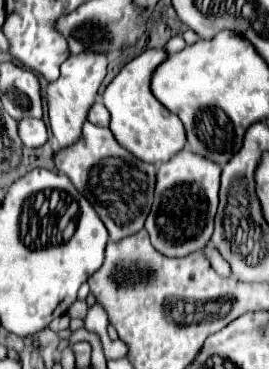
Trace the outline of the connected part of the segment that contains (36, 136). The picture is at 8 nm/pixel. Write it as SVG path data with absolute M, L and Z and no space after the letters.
M22 119L18 121L18 133L26 147L42 147L48 141L46 125L42 119Z

